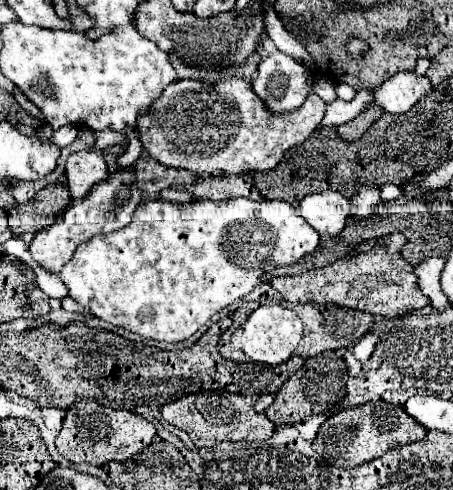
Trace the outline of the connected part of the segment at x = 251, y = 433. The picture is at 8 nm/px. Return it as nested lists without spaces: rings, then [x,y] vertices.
[[[226,390],[196,392],[166,404],[166,408],[160,408],[160,412],[166,422],[188,432],[190,440],[198,448],[210,448],[220,442],[268,442],[276,426],[266,418],[266,414],[254,412],[252,406],[256,400],[258,396],[242,396]]]

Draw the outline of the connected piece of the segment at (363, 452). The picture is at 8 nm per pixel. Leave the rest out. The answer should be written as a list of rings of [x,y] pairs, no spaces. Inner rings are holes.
[[[378,400],[330,416],[320,426],[312,448],[332,466],[356,468],[374,458],[384,456],[392,448],[402,448],[406,444],[424,440],[424,436],[426,436],[426,428],[422,424],[416,424],[416,420],[412,420],[412,416],[404,412],[404,408]]]

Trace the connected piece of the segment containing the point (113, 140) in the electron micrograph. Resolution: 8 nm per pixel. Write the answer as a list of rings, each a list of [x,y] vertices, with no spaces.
[[[112,128],[94,132],[94,138],[96,138],[96,148],[110,148],[116,144],[126,144],[126,138],[118,132],[112,132]]]

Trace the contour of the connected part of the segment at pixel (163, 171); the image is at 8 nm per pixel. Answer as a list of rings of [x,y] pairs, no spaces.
[[[148,156],[134,162],[134,176],[136,186],[148,194],[158,194],[164,188],[188,188],[196,184],[196,176],[192,172],[166,168]]]

